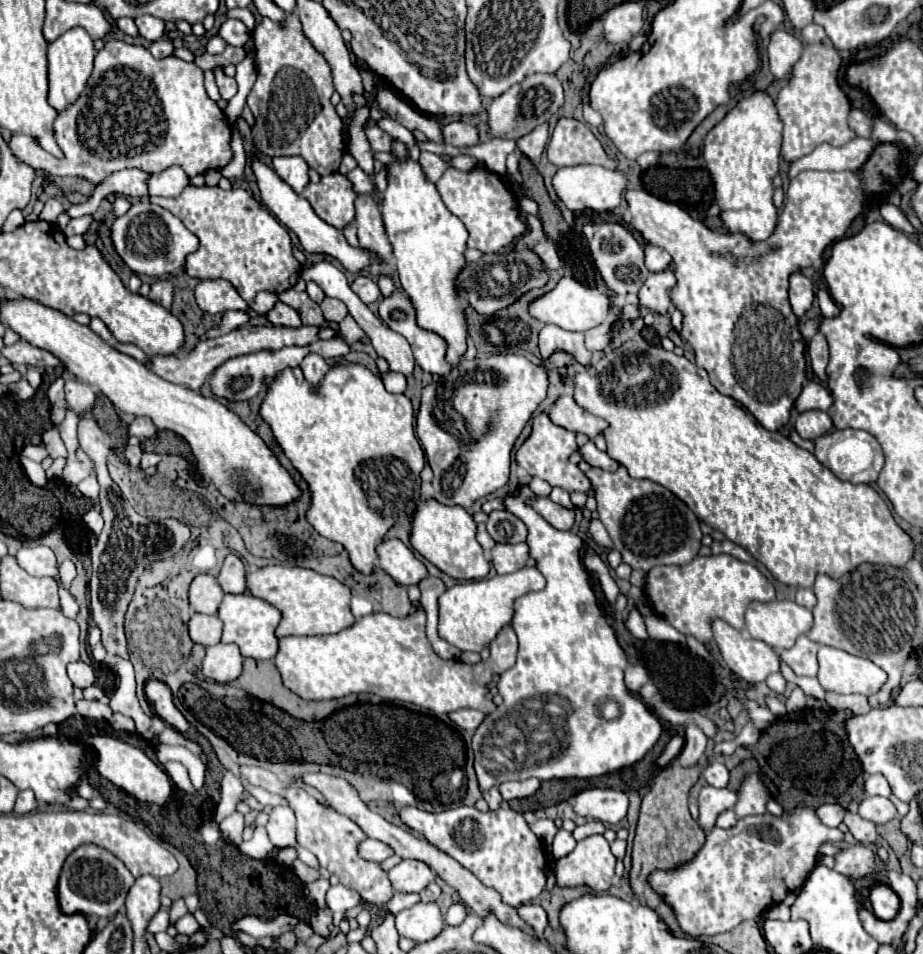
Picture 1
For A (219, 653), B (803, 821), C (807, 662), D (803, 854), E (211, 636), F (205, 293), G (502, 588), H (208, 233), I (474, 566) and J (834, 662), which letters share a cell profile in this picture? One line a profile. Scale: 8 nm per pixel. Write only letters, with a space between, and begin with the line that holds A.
A
B D
C
E
F
G
H
I
J

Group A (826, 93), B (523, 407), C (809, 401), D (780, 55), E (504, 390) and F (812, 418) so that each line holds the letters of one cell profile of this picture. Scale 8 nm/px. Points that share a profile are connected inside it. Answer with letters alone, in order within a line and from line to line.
A
B E
C
D
F

